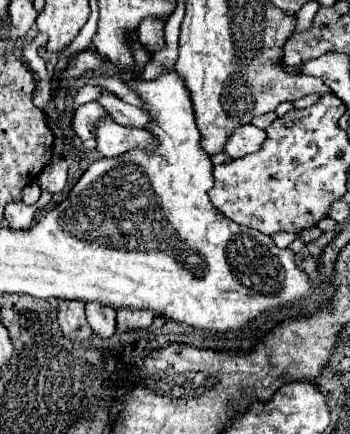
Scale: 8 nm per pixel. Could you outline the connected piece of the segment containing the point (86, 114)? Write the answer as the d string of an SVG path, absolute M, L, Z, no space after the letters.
M87 102L87 104L79 106L77 112L73 114L73 120L71 120L71 128L73 128L75 136L79 140L93 138L93 134L95 134L95 122L99 118L103 118L103 116L107 116L107 112L97 102Z

